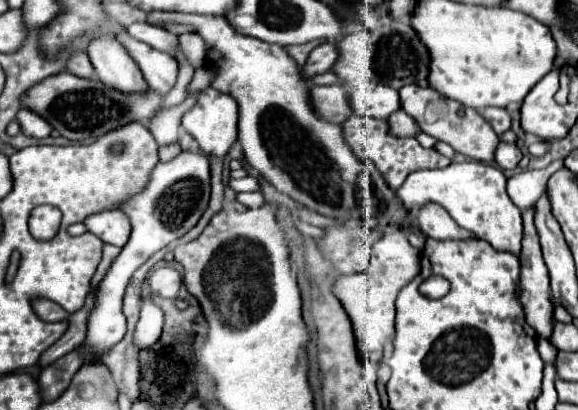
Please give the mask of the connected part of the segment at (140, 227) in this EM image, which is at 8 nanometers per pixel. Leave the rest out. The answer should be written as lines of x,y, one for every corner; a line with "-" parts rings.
180,152
170,162
158,162
152,172
152,182
136,198
128,200
122,210
132,222
132,236
122,248
122,254
112,262
108,274
100,282
98,298
88,320
88,336
84,350
88,350
88,362
96,360
100,352
120,342
126,332
126,318
122,314
122,296
134,270
144,264
154,252
166,248
172,240
184,236
204,214
210,198
210,164
204,154

